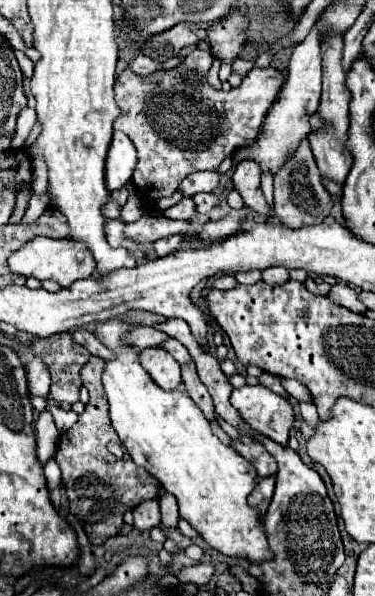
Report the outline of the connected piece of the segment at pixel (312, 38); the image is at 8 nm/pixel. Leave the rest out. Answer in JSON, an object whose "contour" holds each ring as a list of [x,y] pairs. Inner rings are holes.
{"contour":[[[312,29],[306,41],[294,47],[294,53],[288,63],[288,73],[290,79],[284,83],[278,101],[274,101],[272,109],[266,115],[262,135],[258,141],[246,149],[238,149],[233,157],[233,166],[245,159],[252,159],[260,165],[262,173],[272,173],[276,175],[278,169],[292,157],[292,153],[298,149],[300,141],[308,137],[312,131],[310,127],[310,117],[318,111],[318,101],[320,101],[320,85],[322,85],[322,57],[320,57],[320,45],[322,45],[322,31]]]}

